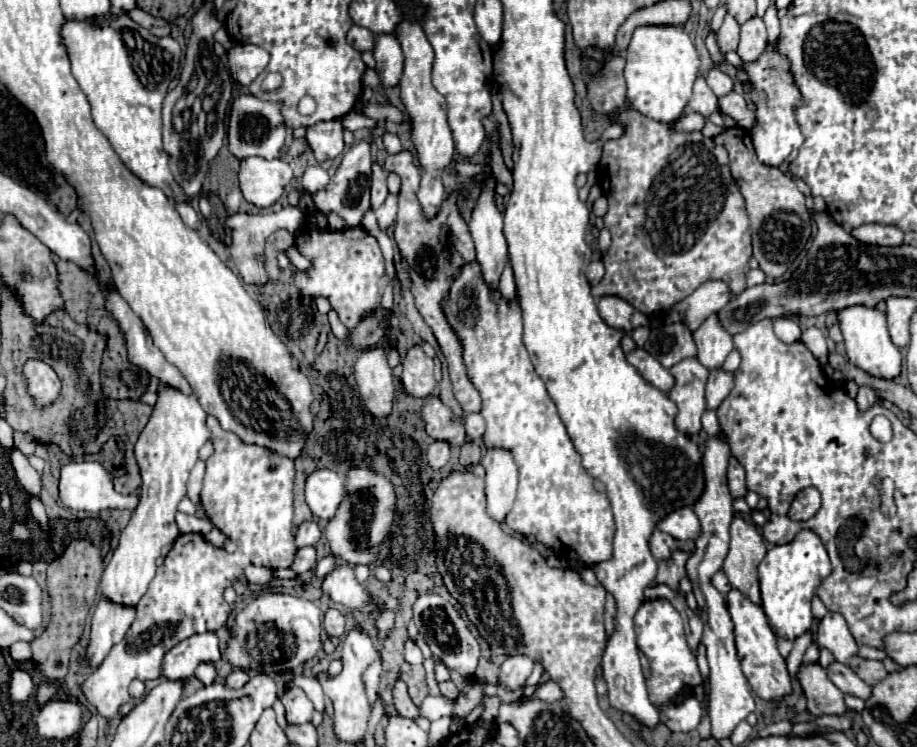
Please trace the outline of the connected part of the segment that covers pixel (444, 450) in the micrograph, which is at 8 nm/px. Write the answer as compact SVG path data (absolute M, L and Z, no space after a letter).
M434 442L434 444L430 444L430 448L428 448L428 464L434 470L442 468L448 462L448 458L450 458L450 446L446 442Z

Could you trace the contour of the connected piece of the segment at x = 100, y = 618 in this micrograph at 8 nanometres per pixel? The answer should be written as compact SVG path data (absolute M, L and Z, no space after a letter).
M108 600L98 602L90 624L90 642L86 646L86 664L90 668L96 668L106 658L110 648L124 638L134 622L134 616L134 608L120 608Z

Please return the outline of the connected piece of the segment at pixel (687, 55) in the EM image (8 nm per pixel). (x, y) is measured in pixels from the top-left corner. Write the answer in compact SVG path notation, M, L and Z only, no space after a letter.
M636 28L626 48L624 78L628 84L628 102L640 114L658 122L676 122L686 114L692 98L692 86L700 74L700 56L694 42L682 28Z

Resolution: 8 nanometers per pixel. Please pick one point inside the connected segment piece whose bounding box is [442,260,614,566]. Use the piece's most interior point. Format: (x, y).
(557, 502)

